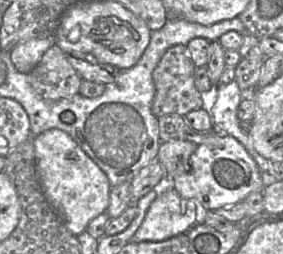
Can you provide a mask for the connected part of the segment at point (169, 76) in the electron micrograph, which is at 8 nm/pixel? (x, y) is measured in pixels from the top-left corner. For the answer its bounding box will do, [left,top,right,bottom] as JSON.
[152,46,203,118]

